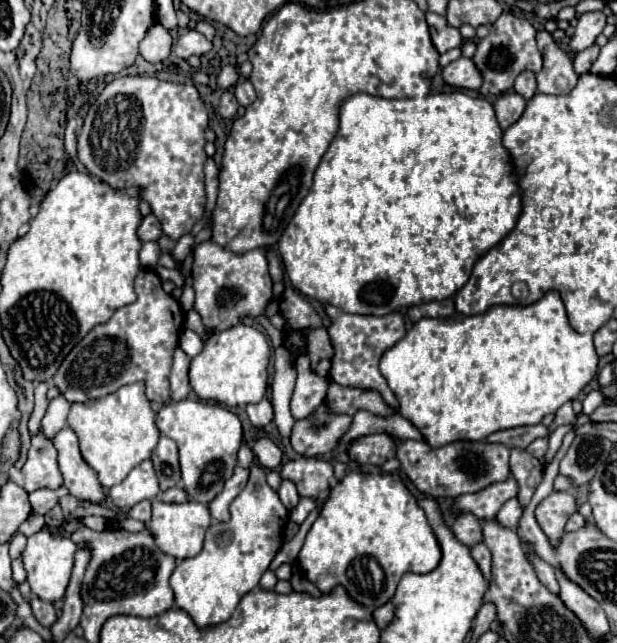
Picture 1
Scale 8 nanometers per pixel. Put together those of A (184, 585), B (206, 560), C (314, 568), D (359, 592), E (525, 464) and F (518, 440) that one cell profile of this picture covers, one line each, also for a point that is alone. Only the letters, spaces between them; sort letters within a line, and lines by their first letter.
A B
C D
E
F

